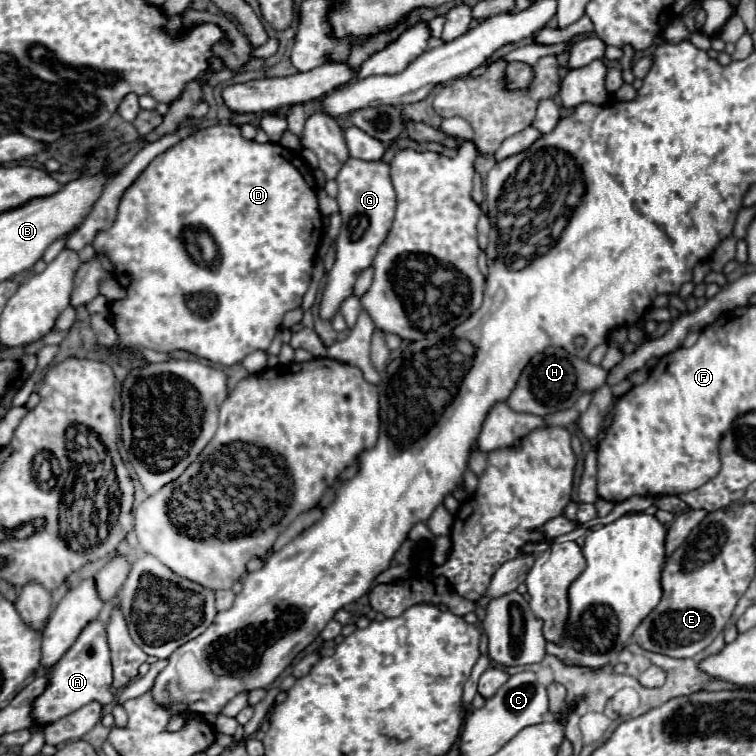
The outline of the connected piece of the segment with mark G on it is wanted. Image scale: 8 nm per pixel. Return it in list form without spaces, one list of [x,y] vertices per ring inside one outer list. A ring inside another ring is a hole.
[[[348,159],[342,171],[336,177],[338,183],[338,205],[342,215],[342,229],[336,239],[336,261],[334,267],[326,275],[326,289],[320,303],[320,317],[332,319],[344,299],[348,299],[354,291],[354,283],[358,273],[372,265],[372,259],[386,239],[394,211],[396,211],[396,193],[390,181],[390,165],[388,163],[366,163],[360,159]]]

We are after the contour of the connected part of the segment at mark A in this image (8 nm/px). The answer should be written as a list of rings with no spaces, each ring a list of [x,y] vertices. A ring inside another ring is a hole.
[[[96,619],[84,627],[76,643],[66,651],[66,655],[56,663],[56,667],[50,669],[48,689],[36,699],[34,703],[36,711],[32,715],[40,725],[46,725],[74,713],[78,707],[90,701],[108,705],[114,701],[110,687],[112,687],[112,665],[110,665],[108,641],[106,641],[106,623]]]

